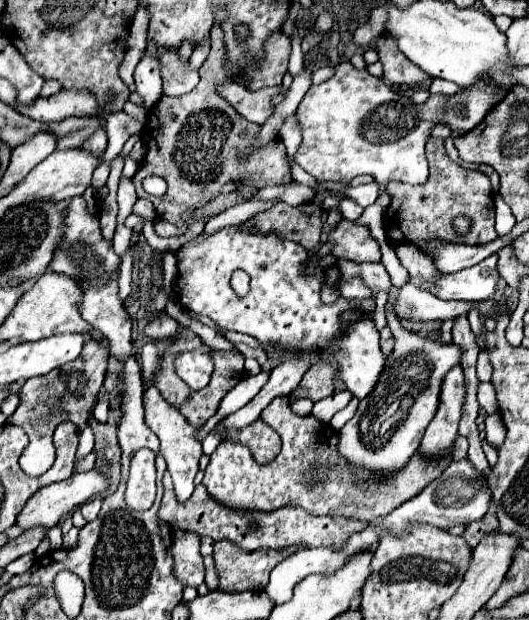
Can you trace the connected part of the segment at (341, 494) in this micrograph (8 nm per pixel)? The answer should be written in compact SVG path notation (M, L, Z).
M275 398L263 412L263 418L265 416L269 426L277 430L283 442L277 458L267 464L259 464L253 454L235 440L223 440L211 454L203 484L207 486L207 492L223 506L229 506L233 510L271 512L291 504L301 506L315 516L349 516L375 522L419 494L429 482L433 482L433 478L439 478L439 472L443 472L453 460L453 450L445 452L439 458L427 458L421 454L421 450L417 450L411 456L411 462L407 462L407 466L399 474L395 474L393 480L371 482L371 486L367 486L369 490L363 490L363 486L355 484L355 474L351 476L353 466L339 454L337 430L333 430L331 426L327 428L325 422L319 422L311 414L303 418L297 416L289 408L287 398Z

